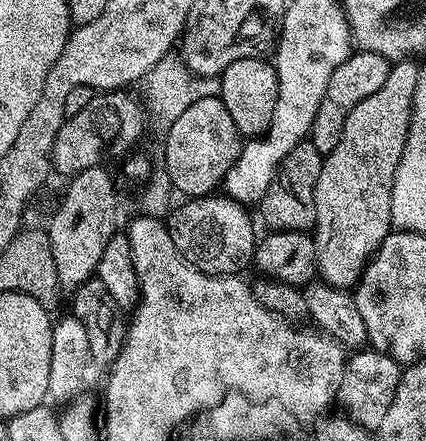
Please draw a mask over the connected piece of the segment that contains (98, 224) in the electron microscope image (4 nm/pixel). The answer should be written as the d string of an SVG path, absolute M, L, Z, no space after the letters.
M107 166L91 167L71 176L52 220L46 224L50 249L54 249L54 266L58 268L61 292L76 291L86 280L95 276L102 249L106 249L106 241L117 234L116 187L108 170Z

